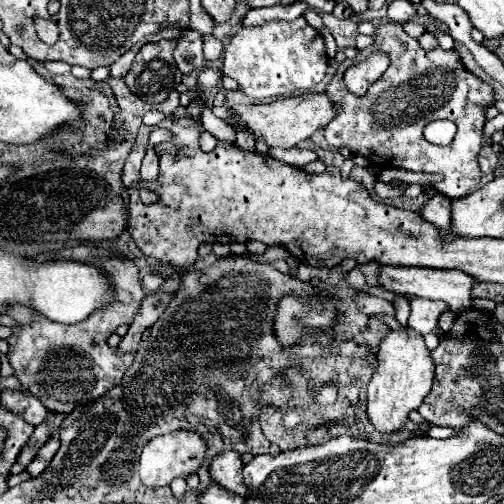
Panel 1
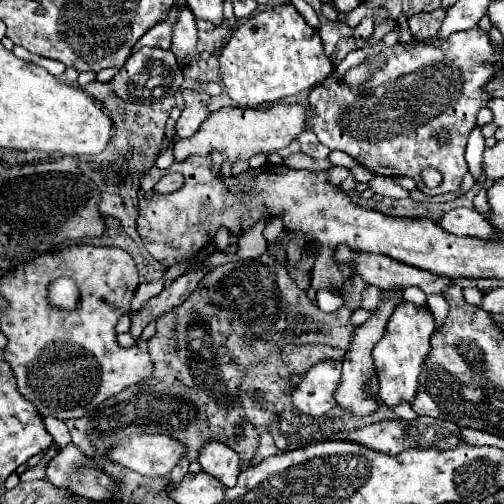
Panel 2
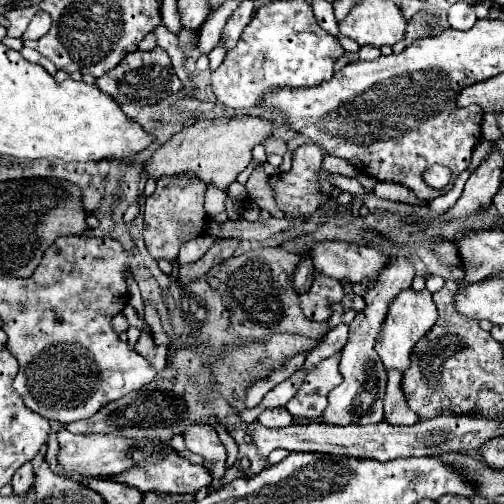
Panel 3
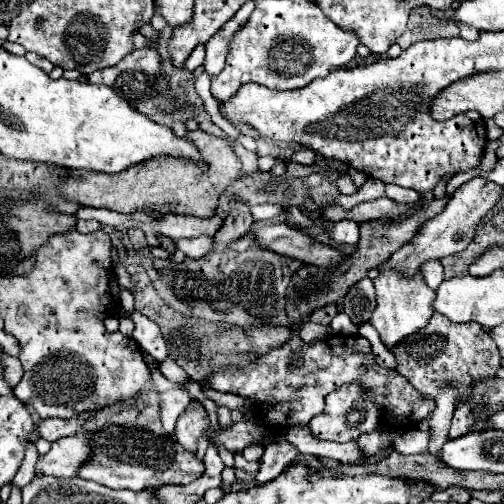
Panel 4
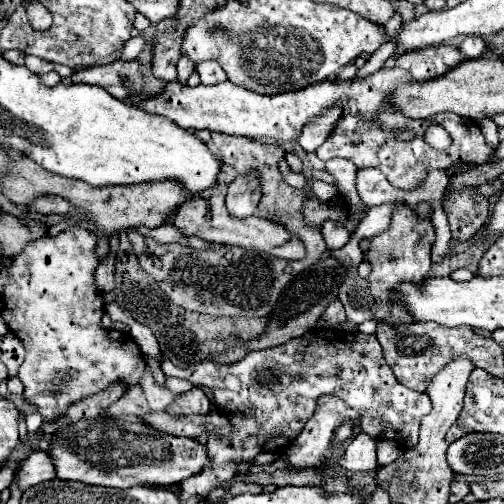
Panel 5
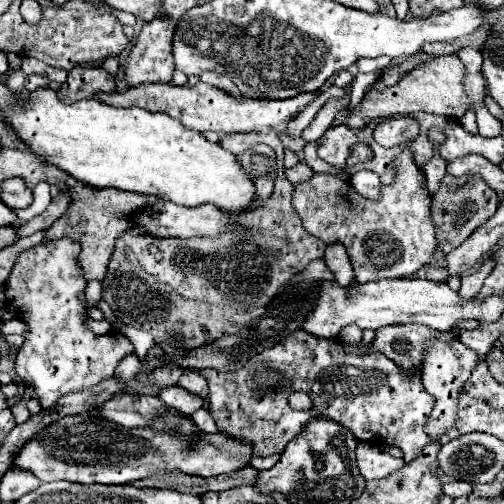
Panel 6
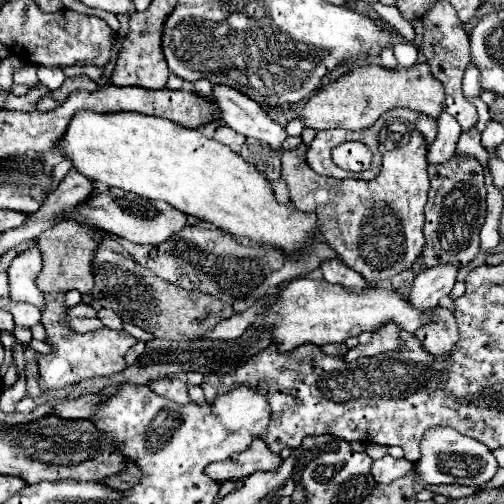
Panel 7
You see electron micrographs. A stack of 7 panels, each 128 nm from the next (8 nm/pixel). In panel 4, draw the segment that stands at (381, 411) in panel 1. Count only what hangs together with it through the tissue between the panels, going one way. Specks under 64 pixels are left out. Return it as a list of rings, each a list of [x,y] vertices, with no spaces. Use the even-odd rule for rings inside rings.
[[[384,270],[380,276],[374,280],[376,286],[376,310],[370,318],[370,324],[378,330],[384,346],[392,350],[400,340],[408,338],[412,332],[418,332],[424,328],[434,314],[432,300],[434,300],[434,290],[428,288],[424,278],[418,274],[414,278],[404,278],[402,274],[396,274],[394,270]]]

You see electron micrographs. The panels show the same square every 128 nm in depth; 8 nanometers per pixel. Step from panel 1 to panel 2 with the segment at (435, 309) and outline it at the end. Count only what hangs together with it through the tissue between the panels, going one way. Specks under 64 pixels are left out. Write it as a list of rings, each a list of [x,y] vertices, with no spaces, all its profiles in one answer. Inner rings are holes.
[[[416,286],[404,290],[402,298],[404,298],[406,302],[412,302],[412,304],[418,306],[418,308],[424,308],[424,306],[426,306],[426,296],[424,296],[424,294],[420,292],[420,288],[416,288]]]

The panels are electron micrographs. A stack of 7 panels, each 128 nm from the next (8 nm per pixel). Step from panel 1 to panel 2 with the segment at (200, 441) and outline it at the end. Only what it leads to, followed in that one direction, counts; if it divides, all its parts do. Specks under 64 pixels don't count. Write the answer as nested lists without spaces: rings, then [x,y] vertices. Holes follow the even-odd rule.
[[[130,436],[122,440],[110,454],[114,462],[148,476],[148,478],[170,478],[170,472],[186,456],[186,446],[170,436]]]

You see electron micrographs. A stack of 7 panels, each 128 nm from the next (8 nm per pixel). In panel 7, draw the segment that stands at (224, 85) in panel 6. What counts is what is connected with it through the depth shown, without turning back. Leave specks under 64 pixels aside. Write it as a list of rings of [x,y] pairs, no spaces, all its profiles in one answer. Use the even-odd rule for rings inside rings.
[[[214,84],[212,96],[222,110],[222,120],[232,130],[244,134],[246,138],[264,140],[272,148],[280,148],[282,142],[286,140],[286,130],[280,124],[276,124],[268,116],[268,112],[246,94],[230,86]]]

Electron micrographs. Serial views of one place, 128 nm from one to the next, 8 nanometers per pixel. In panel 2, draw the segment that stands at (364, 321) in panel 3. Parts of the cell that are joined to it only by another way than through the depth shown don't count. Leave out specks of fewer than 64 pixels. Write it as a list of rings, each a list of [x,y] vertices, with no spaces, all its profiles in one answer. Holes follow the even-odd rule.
[[[392,290],[392,292],[382,292],[382,304],[378,310],[374,310],[374,316],[364,322],[356,334],[354,334],[354,340],[352,340],[352,352],[346,354],[344,358],[344,364],[342,364],[342,382],[334,394],[336,402],[344,408],[344,410],[350,410],[352,414],[358,414],[358,416],[368,416],[372,412],[376,412],[376,402],[374,402],[374,396],[378,394],[378,384],[376,384],[376,368],[372,364],[372,348],[376,346],[376,342],[382,338],[384,330],[386,330],[386,324],[388,324],[388,318],[392,316],[394,308],[402,302],[402,290]]]

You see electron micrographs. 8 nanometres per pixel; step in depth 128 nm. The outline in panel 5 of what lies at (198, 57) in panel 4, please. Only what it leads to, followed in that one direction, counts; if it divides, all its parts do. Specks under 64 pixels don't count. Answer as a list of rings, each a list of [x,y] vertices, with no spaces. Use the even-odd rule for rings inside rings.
[[[182,56],[180,62],[178,62],[178,82],[186,82],[188,76],[194,72],[196,64],[192,64],[192,60],[188,60],[188,56]]]

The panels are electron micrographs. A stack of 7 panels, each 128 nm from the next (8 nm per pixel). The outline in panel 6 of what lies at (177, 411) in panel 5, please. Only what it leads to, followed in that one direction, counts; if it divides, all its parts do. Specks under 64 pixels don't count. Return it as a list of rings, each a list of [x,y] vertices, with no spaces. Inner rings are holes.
[[[180,386],[164,388],[164,390],[160,390],[158,396],[160,396],[160,400],[164,400],[164,404],[168,404],[170,408],[174,408],[174,410],[186,414],[186,416],[194,414],[198,408],[204,406],[204,400],[200,396],[196,396],[192,392],[186,392]]]

